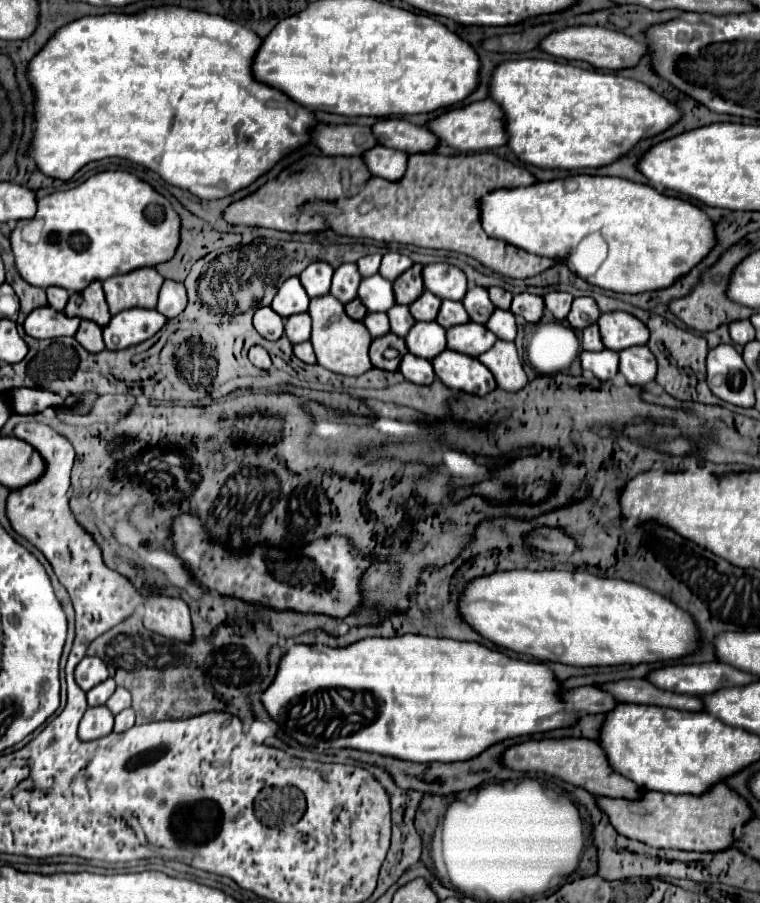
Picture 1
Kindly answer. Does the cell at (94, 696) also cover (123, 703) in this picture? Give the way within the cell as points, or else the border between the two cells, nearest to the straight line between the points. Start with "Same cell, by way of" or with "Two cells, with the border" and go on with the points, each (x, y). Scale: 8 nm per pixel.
Two cells, with the border (105, 705), (108, 702), (108, 699), (110, 699), (110, 697), (114, 694), (114, 691), (117, 689), (117, 686)

